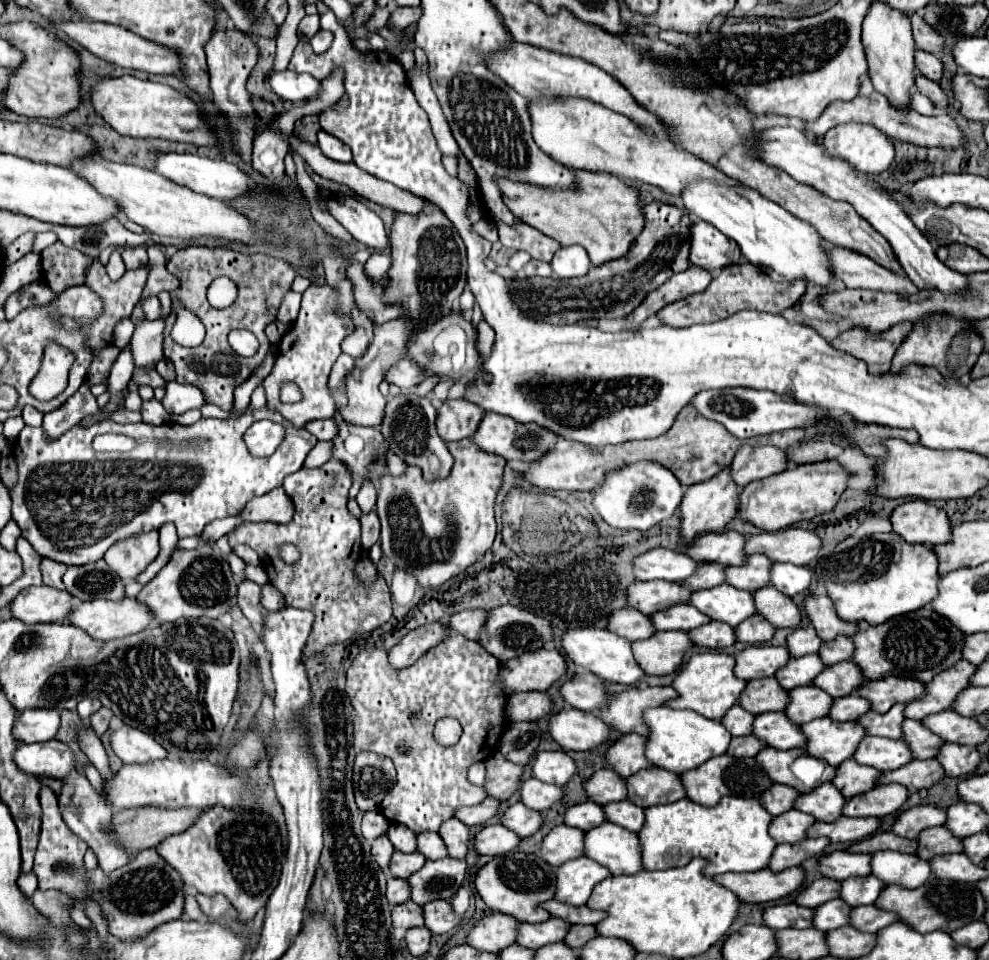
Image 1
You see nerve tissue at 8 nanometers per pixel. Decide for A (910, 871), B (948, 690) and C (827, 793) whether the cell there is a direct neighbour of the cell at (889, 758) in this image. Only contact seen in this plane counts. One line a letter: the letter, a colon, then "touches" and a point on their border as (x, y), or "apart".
A: apart
B: apart
C: apart

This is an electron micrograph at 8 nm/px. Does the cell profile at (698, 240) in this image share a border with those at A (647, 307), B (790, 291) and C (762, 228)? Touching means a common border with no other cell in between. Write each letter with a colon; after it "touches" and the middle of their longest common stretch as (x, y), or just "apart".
A: touches (702, 268)
B: touches (725, 266)
C: touches (723, 233)

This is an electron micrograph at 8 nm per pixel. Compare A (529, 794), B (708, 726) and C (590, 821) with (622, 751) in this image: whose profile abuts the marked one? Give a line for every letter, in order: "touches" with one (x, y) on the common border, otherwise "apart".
A: apart
B: touches (645, 755)
C: apart

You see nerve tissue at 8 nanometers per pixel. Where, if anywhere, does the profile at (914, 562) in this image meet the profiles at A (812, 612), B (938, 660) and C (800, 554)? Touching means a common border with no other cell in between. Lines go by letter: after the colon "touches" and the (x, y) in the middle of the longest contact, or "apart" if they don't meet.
A: touches (837, 614)
B: touches (890, 617)
C: touches (817, 556)

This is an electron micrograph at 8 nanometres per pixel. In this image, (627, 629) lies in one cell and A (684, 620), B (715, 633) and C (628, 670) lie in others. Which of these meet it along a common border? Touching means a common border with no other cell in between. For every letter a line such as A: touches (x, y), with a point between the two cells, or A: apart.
A: touches (652, 624)
B: apart
C: touches (618, 635)

